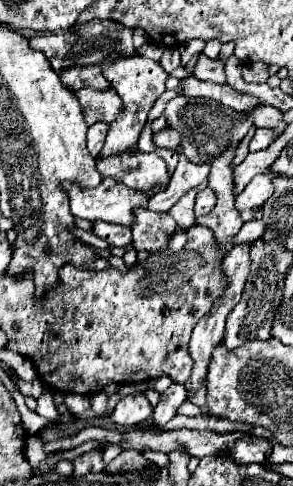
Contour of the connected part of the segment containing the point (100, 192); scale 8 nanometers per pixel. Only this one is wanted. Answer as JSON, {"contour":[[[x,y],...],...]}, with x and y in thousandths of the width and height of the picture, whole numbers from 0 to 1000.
{"contour":[[[355,364],[348,377],[321,389],[287,389],[266,377],[232,377],[232,372],[205,377],[205,389],[232,401],[239,438],[253,447],[280,447],[280,451],[300,451],[300,455],[341,451],[341,455],[362,455],[362,459],[403,459],[403,463],[430,463],[430,467],[444,467],[451,455],[457,455],[451,430],[457,426],[498,426],[498,414],[505,414],[505,405],[485,393],[437,389],[423,377],[410,377],[389,364]]]}

